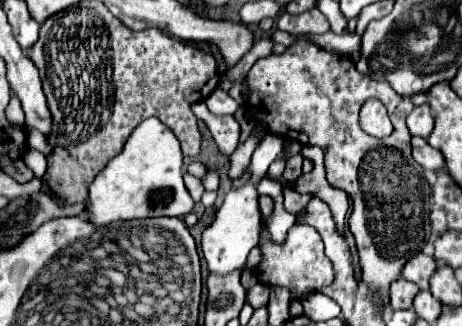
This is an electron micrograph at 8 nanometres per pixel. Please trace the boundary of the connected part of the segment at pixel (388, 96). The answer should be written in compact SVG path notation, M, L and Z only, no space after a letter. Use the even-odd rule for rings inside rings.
M297 39L293 45L287 47L281 55L271 55L259 59L249 75L247 83L251 87L251 95L247 99L249 111L259 125L265 125L271 133L283 135L287 139L295 139L305 145L317 145L325 153L325 173L327 181L335 187L341 187L353 199L353 213L349 217L349 229L357 239L357 249L363 267L363 281L367 283L369 291L379 297L381 289L389 289L389 283L399 279L403 265L421 251L421 245L427 241L425 237L431 235L429 225L429 207L431 207L431 187L423 177L423 169L411 157L411 135L405 125L405 117L413 111L413 103L409 97L397 95L389 83L379 83L361 75L353 61L345 55L335 55L325 49L319 49L311 41ZM375 97L389 111L389 119L393 123L393 135L385 139L369 137L359 127L359 109L365 99Z

